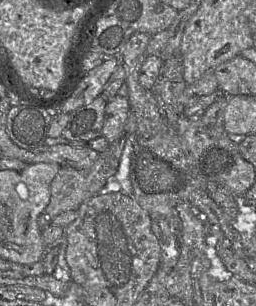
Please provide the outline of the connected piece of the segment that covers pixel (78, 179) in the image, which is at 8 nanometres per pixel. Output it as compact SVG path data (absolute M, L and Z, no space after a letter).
M130 110L127 122L119 138L111 143L107 150L99 153L97 160L91 167L81 170L71 167L61 167L50 185L50 202L38 218L38 224L41 230L51 225L53 219L59 214L71 210L77 211L84 202L99 194L100 190L104 188L116 174L125 142L128 138L134 137L136 130L136 117Z

